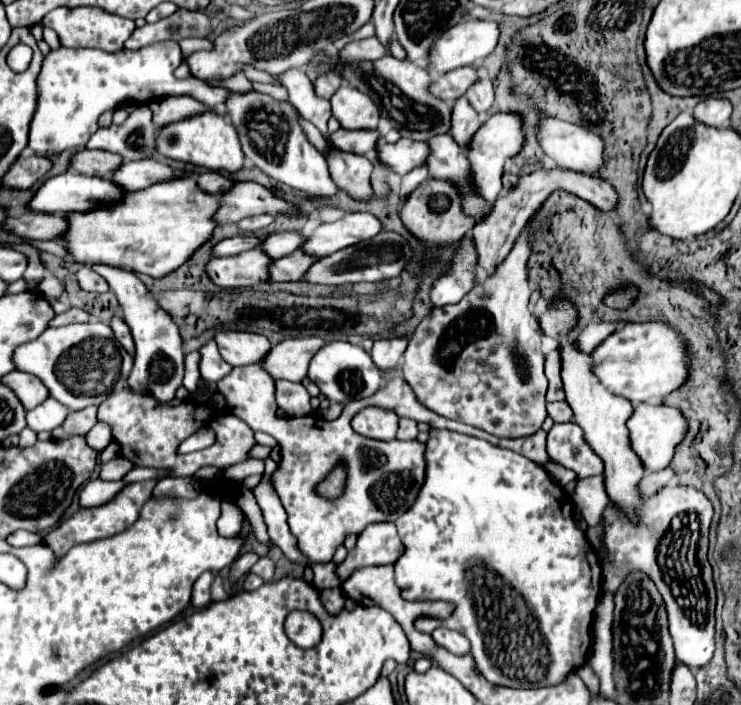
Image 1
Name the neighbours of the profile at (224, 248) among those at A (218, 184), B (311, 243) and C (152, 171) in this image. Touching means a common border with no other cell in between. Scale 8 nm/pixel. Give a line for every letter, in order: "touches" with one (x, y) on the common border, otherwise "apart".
A: apart
B: apart
C: apart

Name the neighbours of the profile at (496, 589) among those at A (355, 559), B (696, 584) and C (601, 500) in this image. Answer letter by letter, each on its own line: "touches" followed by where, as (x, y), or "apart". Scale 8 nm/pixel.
A: touches (401, 542)
B: touches (601, 575)
C: touches (572, 503)

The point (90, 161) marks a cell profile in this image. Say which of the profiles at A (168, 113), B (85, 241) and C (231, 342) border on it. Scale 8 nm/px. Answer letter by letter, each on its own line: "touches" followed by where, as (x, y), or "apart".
A: apart
B: apart
C: apart

